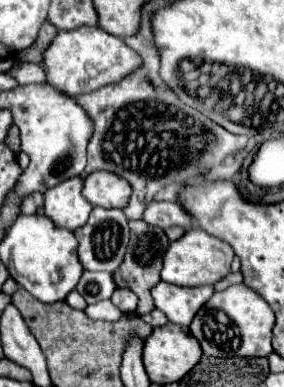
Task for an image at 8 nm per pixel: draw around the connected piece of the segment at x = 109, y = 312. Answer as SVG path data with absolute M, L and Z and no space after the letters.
M101 300L97 304L91 304L85 308L85 312L93 318L93 320L103 320L103 322L113 322L113 320L121 320L123 312L119 312L119 308L113 306L111 300Z

